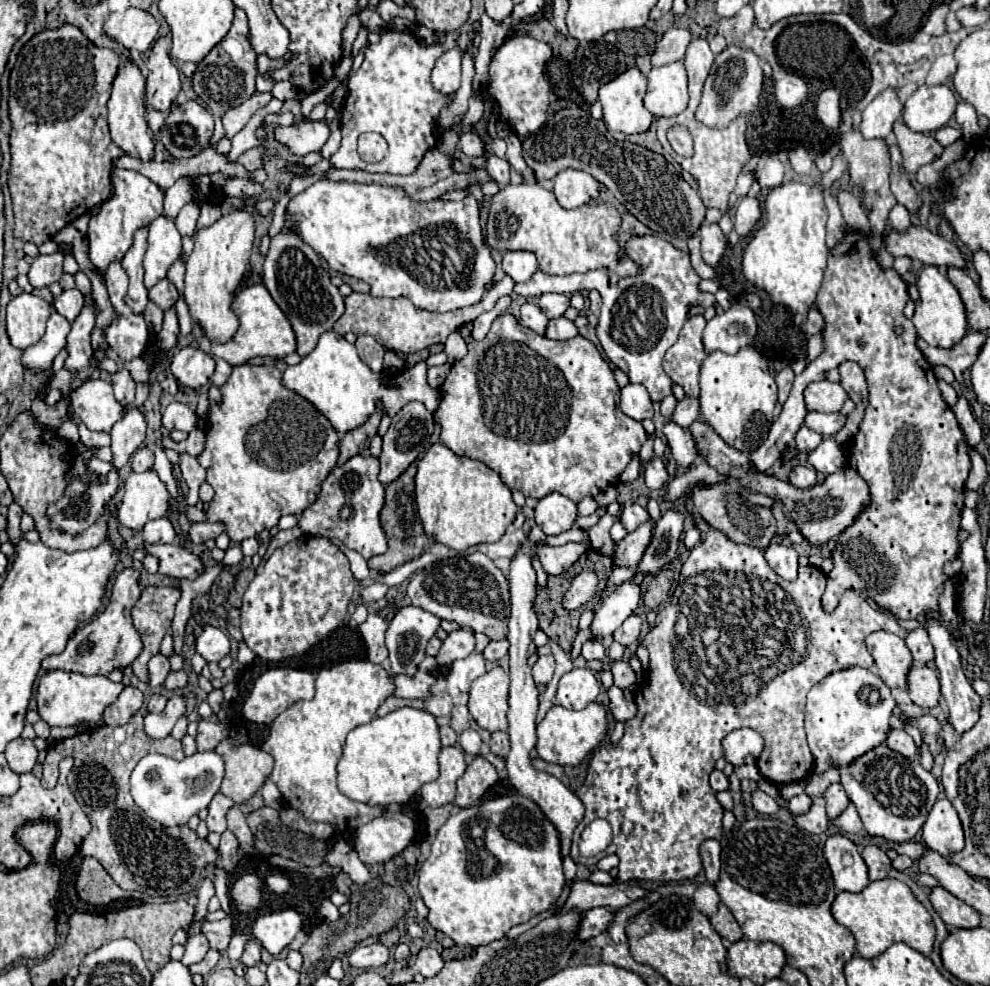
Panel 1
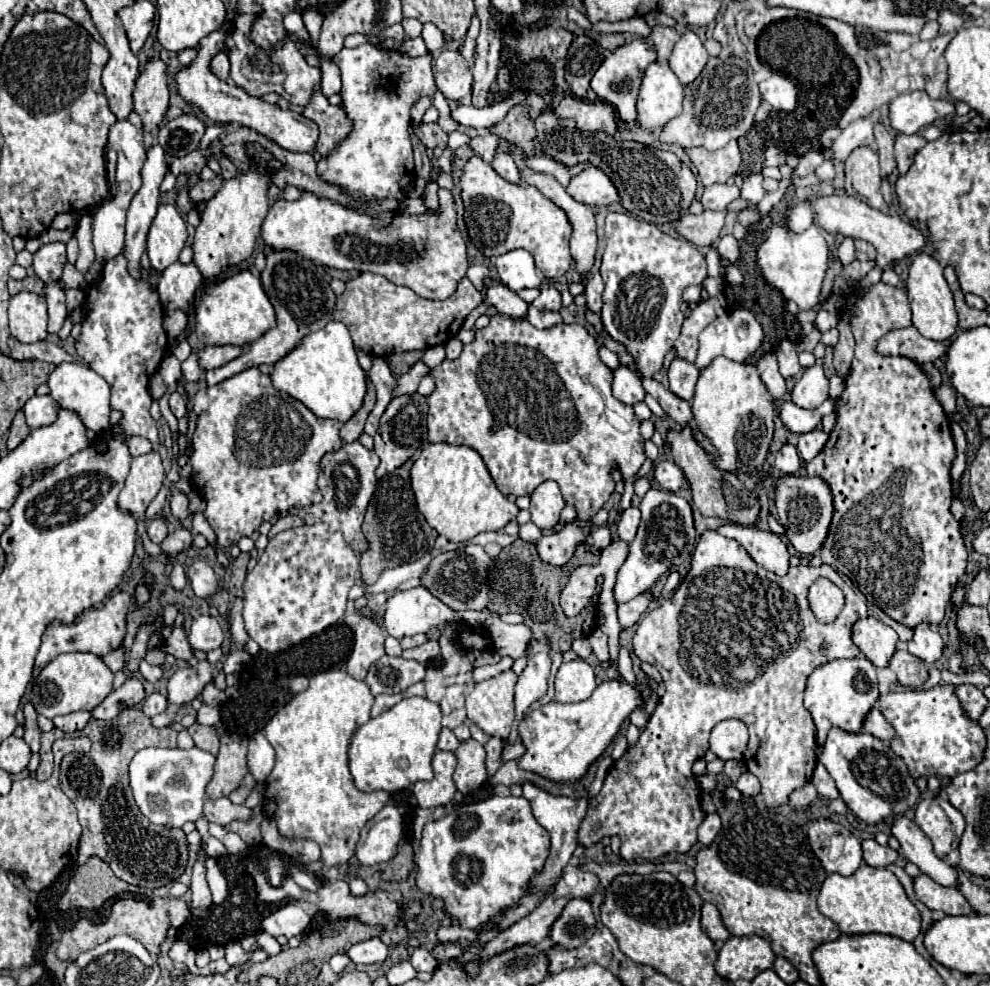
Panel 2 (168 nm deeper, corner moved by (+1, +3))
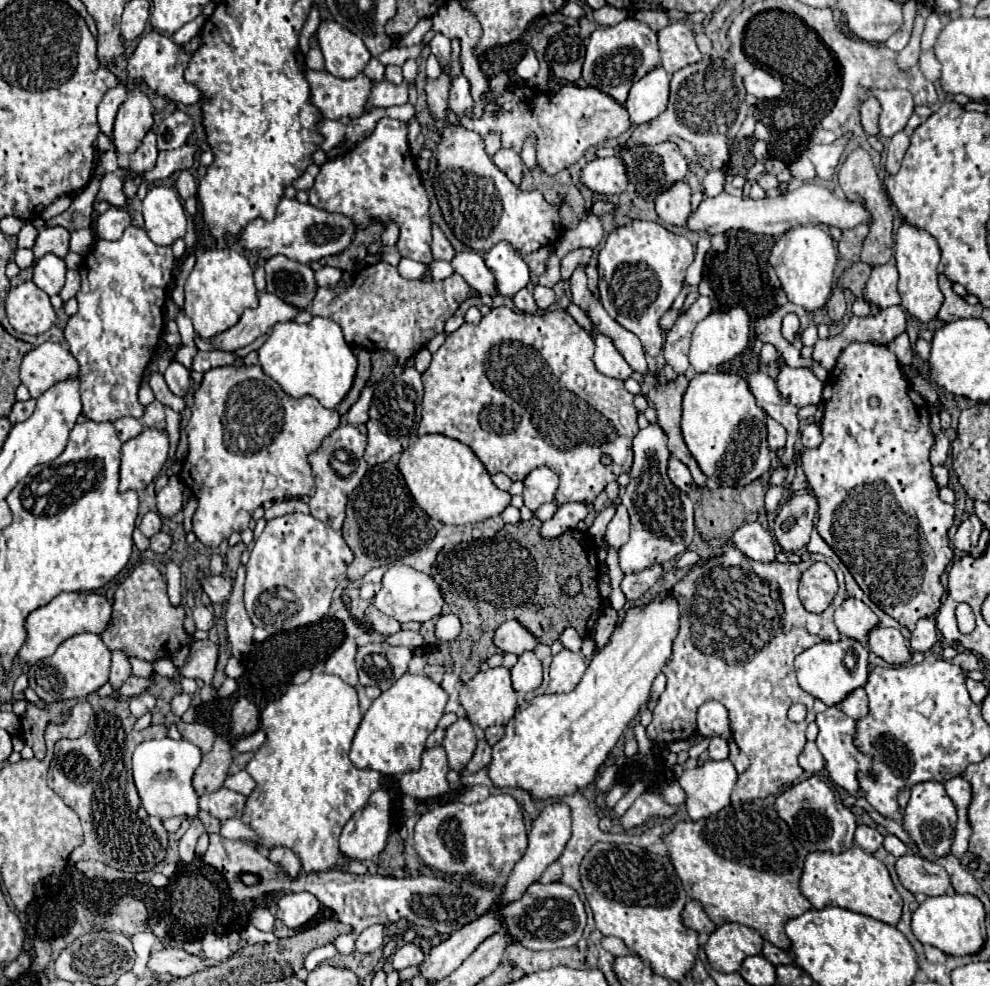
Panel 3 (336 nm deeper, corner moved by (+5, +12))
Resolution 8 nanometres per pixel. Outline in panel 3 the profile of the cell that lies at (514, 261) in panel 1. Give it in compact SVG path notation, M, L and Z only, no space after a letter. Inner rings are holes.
M499 242L487 252L485 264L497 280L499 296L513 296L515 292L529 284L527 264L519 256L519 252L507 242Z

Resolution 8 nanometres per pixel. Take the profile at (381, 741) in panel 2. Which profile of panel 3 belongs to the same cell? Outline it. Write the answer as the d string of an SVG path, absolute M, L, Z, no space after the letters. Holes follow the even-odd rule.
M405 672L389 690L371 704L365 712L351 746L351 762L357 768L371 768L381 774L403 774L421 766L427 736L437 728L447 704L447 692L429 676Z

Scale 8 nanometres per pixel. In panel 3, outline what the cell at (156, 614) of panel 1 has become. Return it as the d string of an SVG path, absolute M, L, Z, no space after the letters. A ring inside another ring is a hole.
M119 650L113 652L113 664L111 664L111 676L109 676L109 684L113 686L113 690L117 690L129 676L131 676L129 656Z

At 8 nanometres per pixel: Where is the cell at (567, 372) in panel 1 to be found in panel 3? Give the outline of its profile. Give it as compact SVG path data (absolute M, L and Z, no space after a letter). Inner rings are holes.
M507 306L491 308L487 316L479 324L463 324L459 330L451 332L445 340L445 344L433 354L433 360L429 368L423 372L423 418L419 424L419 434L443 434L449 438L455 438L463 444L467 444L475 456L483 462L489 474L503 472L511 480L523 480L531 470L537 466L547 466L559 476L559 490L557 490L557 502L593 502L609 482L615 482L623 472L627 472L633 464L633 448L631 440L639 432L637 426L637 410L633 406L633 394L629 394L623 386L621 380L613 380L601 372L597 372L593 364L593 338L587 330L583 330L565 310L555 310L555 312L539 312L539 314L525 314L525 312L515 312L509 310ZM609 456L611 464L603 464L601 458Z

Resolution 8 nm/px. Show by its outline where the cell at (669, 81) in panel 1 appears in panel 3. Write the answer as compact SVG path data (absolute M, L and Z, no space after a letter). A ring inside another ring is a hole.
M657 66L629 90L625 108L629 110L635 126L657 118L667 108L669 98L669 74L663 66Z

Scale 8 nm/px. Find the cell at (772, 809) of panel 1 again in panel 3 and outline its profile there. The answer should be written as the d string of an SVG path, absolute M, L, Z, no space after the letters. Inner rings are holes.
M729 740L729 760L733 762L733 766L737 768L737 772L743 772L749 766L749 758L737 748L735 740Z

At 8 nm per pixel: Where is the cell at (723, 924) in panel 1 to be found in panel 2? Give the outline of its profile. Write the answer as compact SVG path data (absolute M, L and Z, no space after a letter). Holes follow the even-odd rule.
M703 903L703 917L701 917L701 927L703 931L713 939L713 941L727 941L731 933L725 929L721 921L721 913L713 903Z

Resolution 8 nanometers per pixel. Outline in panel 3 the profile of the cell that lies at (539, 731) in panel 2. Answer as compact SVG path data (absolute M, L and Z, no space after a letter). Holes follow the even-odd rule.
M667 594L665 598L653 600L653 602L645 604L645 606L631 606L631 608L625 612L623 620L617 624L617 628L613 630L607 646L603 646L603 648L593 656L593 660L591 660L589 666L587 666L585 676L581 678L581 682L575 686L573 692L569 692L569 694L543 694L543 696L535 696L531 702L527 702L525 706L521 706L521 708L515 712L515 716L505 724L505 736L493 746L493 758L491 758L489 766L487 766L487 774L489 774L491 782L493 782L493 786L497 786L497 788L521 788L521 790L529 792L533 800L547 800L547 798L571 796L571 794L577 792L579 788L589 786L589 784L595 780L595 776L597 776L599 768L603 766L603 762L607 760L609 752L615 748L615 744L617 744L619 736L623 734L623 730L627 728L627 724L639 714L639 708L649 702L651 684L653 684L655 676L661 674L663 666L669 662L669 656L671 656L671 652L673 652L671 646L673 646L673 640L675 640L677 632L679 632L679 604L677 604L677 598L675 598L673 594Z

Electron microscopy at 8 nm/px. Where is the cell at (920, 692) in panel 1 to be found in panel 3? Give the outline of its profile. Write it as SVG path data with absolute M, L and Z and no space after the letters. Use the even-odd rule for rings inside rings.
M885 626L873 628L873 632L869 632L867 636L867 646L871 652L875 652L893 666L905 664L911 658L911 650L897 628L885 628Z

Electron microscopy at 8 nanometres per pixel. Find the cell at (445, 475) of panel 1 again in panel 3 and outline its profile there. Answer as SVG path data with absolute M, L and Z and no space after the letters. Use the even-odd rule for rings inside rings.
M425 434L401 452L397 462L403 480L415 502L429 514L429 518L443 524L477 524L503 512L511 494L499 490L481 460L469 446L443 434Z

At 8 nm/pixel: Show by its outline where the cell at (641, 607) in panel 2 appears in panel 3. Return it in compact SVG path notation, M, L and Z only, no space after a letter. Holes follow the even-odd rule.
M655 564L653 568L645 568L641 572L627 574L621 582L621 590L623 590L625 598L627 600L637 600L641 594L645 594L657 582L657 578L661 574L663 574L663 568L659 564Z

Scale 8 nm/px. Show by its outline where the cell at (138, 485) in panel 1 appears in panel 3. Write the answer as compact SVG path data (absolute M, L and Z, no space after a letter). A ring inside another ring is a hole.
M145 428L121 448L121 482L119 490L141 492L161 472L169 452L169 436L159 428Z

